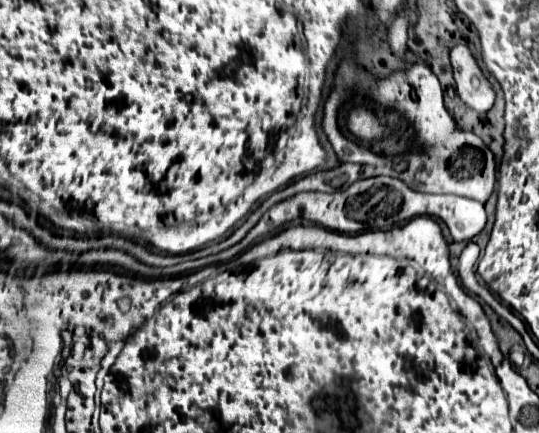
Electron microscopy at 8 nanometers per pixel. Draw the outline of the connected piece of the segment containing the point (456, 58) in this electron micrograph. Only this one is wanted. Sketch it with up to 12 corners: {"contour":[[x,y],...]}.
{"contour":[[466,45],[450,51],[460,99],[478,113],[494,91]]}

